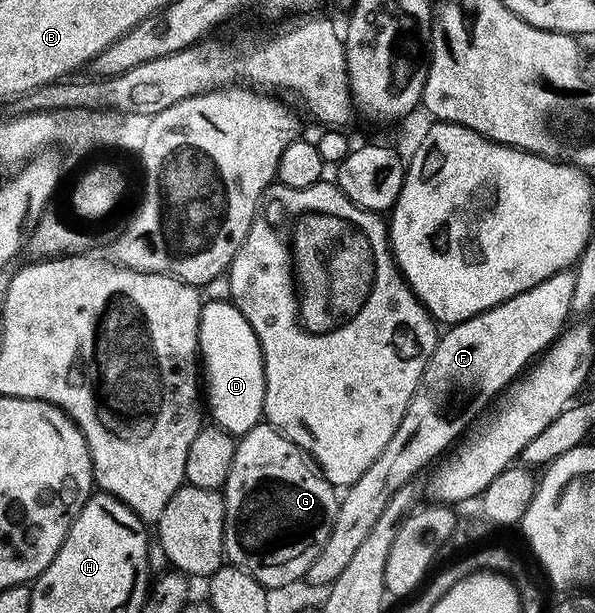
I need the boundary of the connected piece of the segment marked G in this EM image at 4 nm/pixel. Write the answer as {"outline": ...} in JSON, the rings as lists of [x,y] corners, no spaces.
{"outline":[[[259,421],[249,433],[237,440],[224,498],[224,549],[229,566],[239,567],[244,573],[256,577],[262,587],[269,588],[306,578],[309,567],[320,557],[320,551],[332,533],[340,495],[316,470],[305,451],[301,451],[287,435],[281,435],[269,423]]]}

